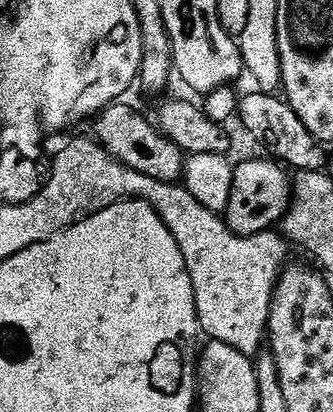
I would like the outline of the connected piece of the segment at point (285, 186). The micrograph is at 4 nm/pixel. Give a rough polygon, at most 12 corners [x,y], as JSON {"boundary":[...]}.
{"boundary":[[273,158],[234,167],[224,218],[232,233],[277,228],[292,179]]}

